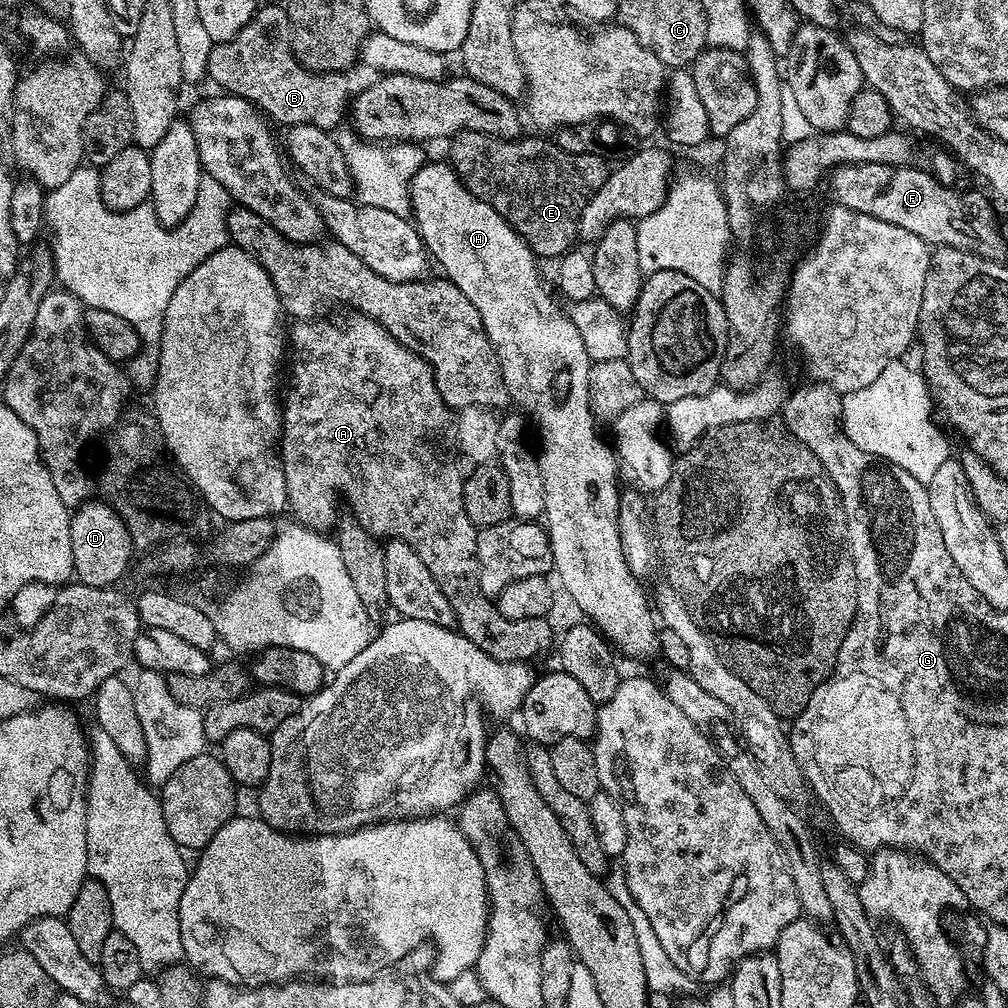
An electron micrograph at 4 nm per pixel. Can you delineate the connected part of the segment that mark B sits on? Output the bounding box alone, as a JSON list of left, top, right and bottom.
[207,4,349,130]

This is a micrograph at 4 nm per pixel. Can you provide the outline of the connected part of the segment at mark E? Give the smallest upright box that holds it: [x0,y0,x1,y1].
[447,132,610,258]

